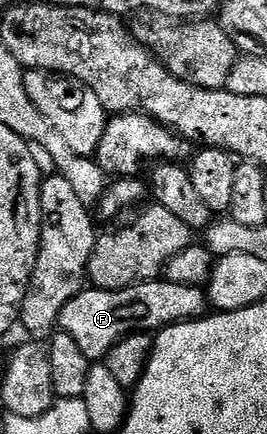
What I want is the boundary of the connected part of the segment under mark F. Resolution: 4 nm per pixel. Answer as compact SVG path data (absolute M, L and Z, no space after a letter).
M167 279L149 280L118 292L102 288L86 287L67 306L63 306L59 321L60 331L71 334L75 343L91 362L104 361L105 355L131 332L151 332L179 324L186 320L204 317L207 312L207 296L201 288L172 284Z

